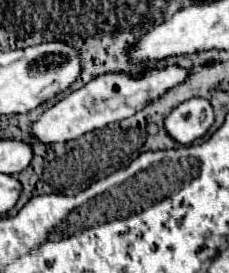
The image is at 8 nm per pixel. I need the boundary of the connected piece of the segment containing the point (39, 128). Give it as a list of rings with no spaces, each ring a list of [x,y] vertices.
[[[169,66],[165,70],[149,70],[141,78],[131,78],[127,74],[103,74],[97,76],[93,82],[85,84],[83,88],[71,92],[67,98],[55,102],[49,110],[45,110],[29,128],[33,138],[37,138],[41,144],[53,144],[53,142],[69,142],[85,132],[91,132],[95,128],[103,128],[115,120],[123,120],[145,108],[149,102],[165,94],[169,88],[177,86],[185,80],[189,70],[179,66]]]

